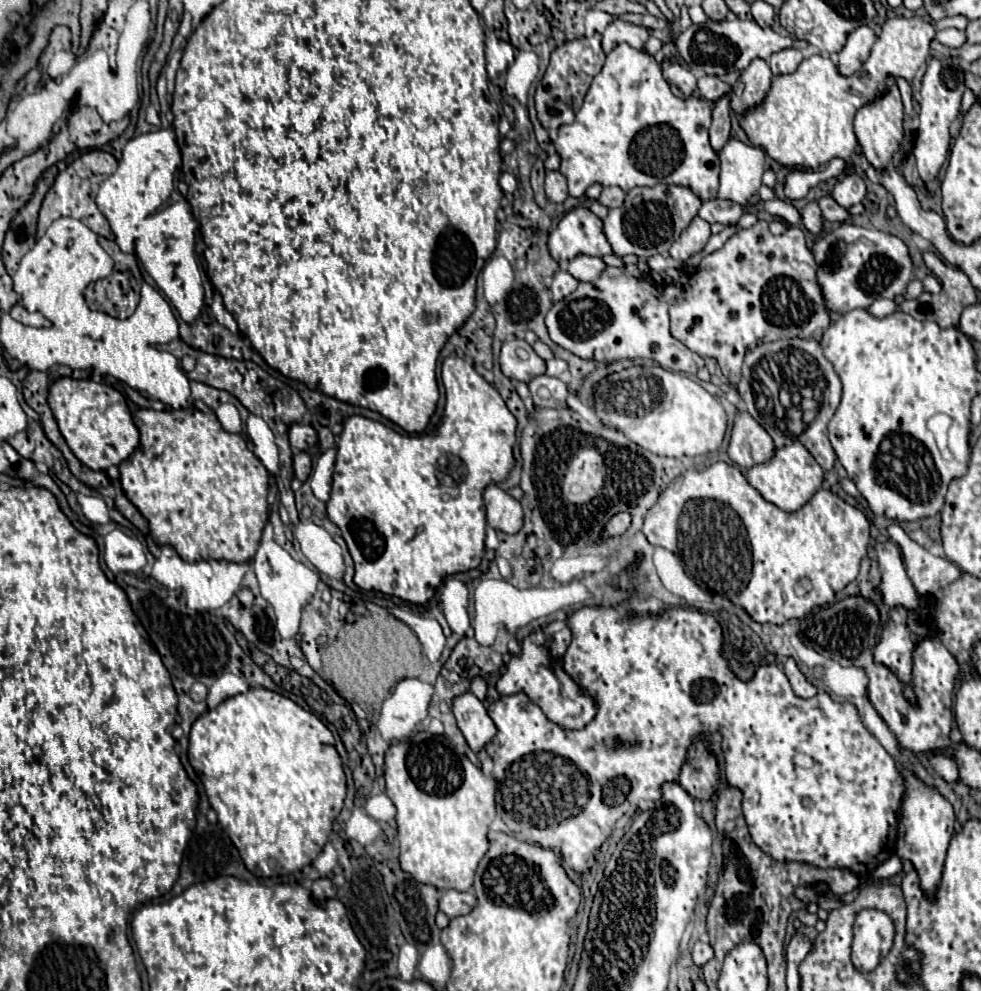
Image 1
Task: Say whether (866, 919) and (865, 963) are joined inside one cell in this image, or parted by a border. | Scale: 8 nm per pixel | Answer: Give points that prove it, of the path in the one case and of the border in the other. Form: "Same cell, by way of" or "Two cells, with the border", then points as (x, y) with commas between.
Same cell, by way of (865, 934), (858, 954)

